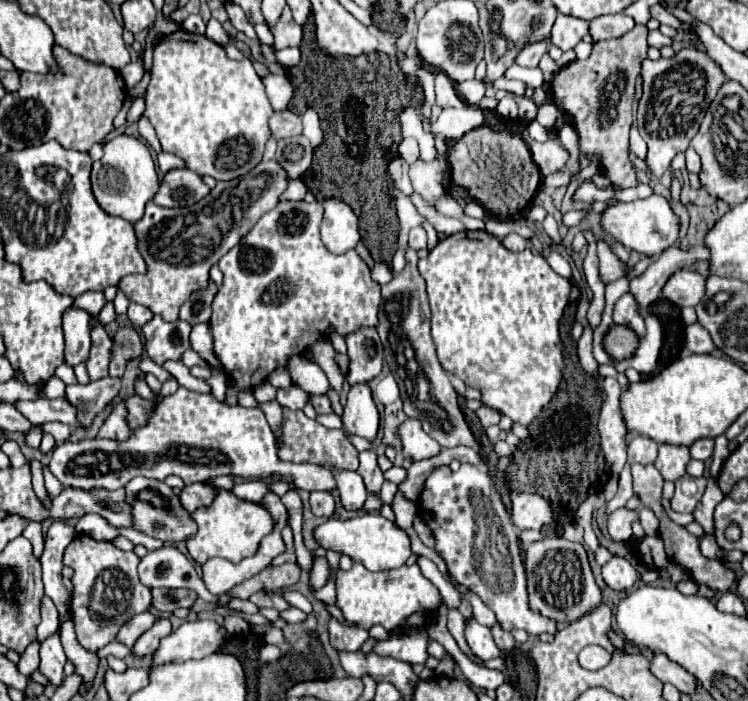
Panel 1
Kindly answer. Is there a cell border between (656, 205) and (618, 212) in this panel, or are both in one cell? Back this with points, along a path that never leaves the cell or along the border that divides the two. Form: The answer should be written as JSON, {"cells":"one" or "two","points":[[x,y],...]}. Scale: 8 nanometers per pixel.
{"cells":"one","points":[[636,215]]}

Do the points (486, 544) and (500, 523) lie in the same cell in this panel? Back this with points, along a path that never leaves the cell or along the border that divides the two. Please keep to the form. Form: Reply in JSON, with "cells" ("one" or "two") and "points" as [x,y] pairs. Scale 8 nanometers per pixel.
{"cells":"one","points":[[493,534]]}

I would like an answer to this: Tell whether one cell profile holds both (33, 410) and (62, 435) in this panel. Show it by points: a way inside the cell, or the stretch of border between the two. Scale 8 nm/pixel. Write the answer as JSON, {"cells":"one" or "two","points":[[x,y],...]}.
{"cells":"two","points":[[40,426],[43,423],[48,422],[61,422],[65,425],[68,425],[73,431]]}

